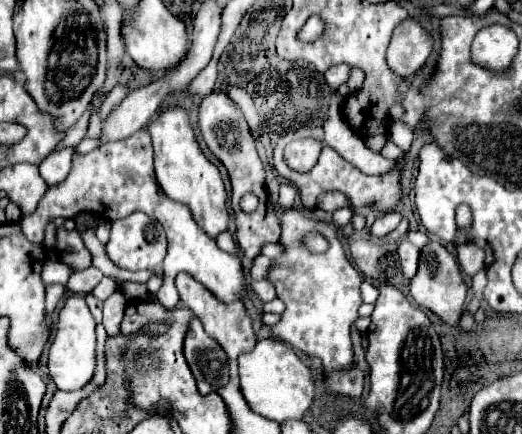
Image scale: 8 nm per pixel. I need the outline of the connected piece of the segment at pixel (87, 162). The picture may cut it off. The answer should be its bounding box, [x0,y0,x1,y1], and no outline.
[19,130,245,306]

